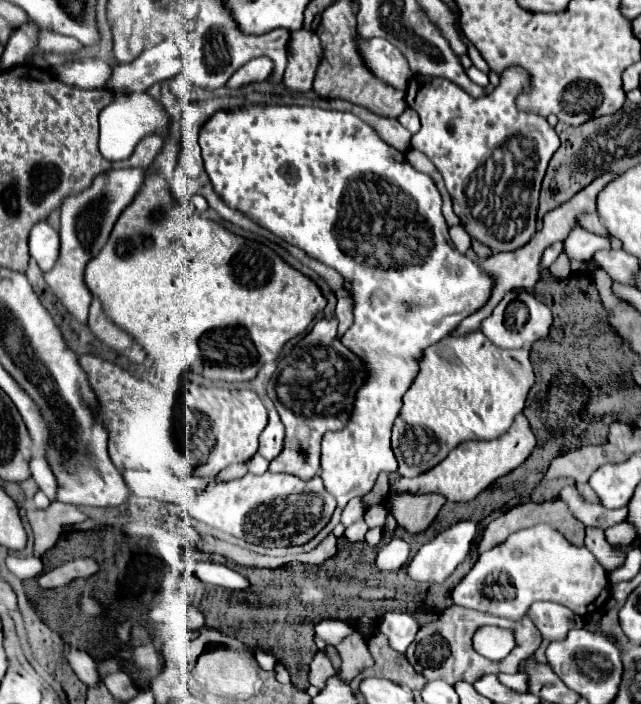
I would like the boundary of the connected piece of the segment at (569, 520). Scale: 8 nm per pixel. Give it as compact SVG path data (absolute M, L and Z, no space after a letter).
M550 500L550 502L526 502L526 504L520 504L520 506L514 506L512 510L508 510L506 514L502 514L500 518L492 520L488 524L488 528L484 530L482 534L482 540L478 542L478 552L486 552L490 548L494 548L496 544L504 542L510 534L518 532L518 530L524 530L524 528L530 528L530 526L536 526L536 524L552 524L568 542L576 544L576 546L584 546L584 528L582 528L582 522L570 512L568 504L562 502L562 500Z

